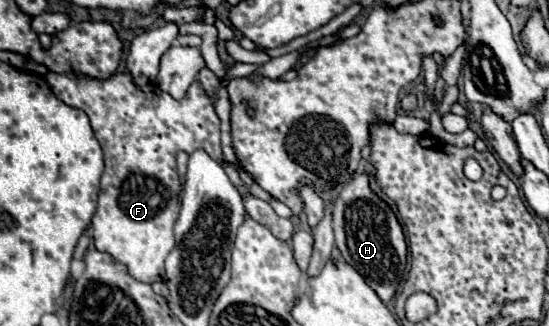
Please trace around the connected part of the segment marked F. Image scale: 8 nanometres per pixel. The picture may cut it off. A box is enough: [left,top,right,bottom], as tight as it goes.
[46,74,238,284]

